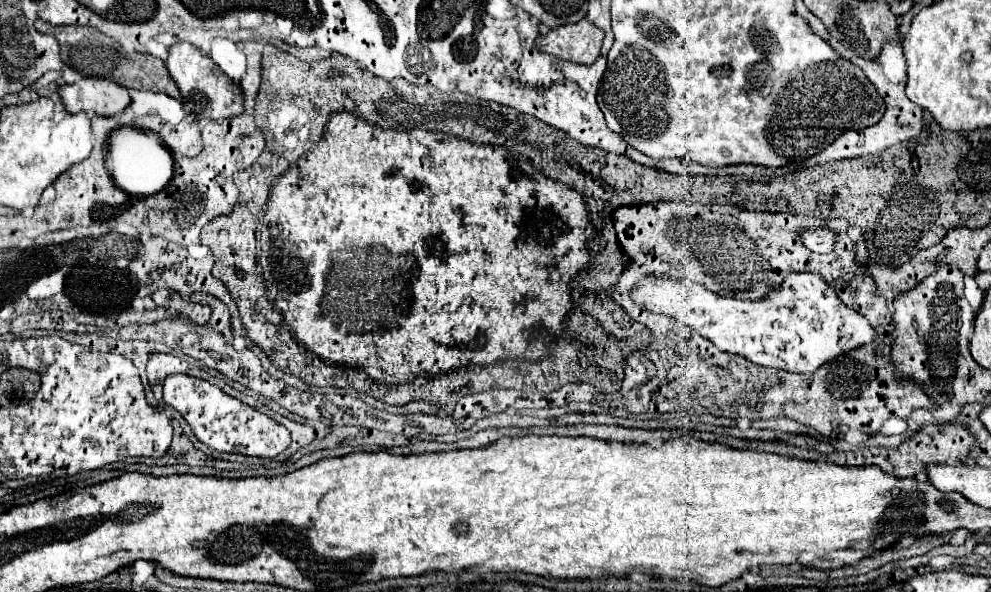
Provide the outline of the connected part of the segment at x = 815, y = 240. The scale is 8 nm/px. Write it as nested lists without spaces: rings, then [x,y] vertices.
[[[821,229],[821,231],[811,231],[803,235],[805,245],[815,251],[815,253],[831,253],[833,251],[833,243],[835,243],[835,233]]]

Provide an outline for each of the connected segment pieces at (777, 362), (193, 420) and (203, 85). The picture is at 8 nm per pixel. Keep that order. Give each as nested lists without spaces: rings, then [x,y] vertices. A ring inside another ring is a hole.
[[[815,273],[789,275],[779,291],[763,301],[739,301],[719,297],[703,285],[681,279],[647,277],[633,293],[633,301],[649,311],[663,313],[675,321],[685,321],[721,351],[741,355],[757,365],[791,373],[813,373],[823,363],[875,339],[869,321],[845,307],[833,287]]]
[[[171,375],[165,379],[163,399],[167,405],[171,405],[175,411],[183,415],[183,419],[191,425],[199,441],[217,451],[273,459],[291,445],[291,433],[287,431],[287,427],[259,413],[257,409],[241,403],[239,399],[229,397],[219,387],[203,379],[189,375]]]
[[[177,43],[169,49],[169,57],[165,61],[173,81],[181,89],[185,113],[197,119],[225,119],[243,113],[243,93],[237,85],[233,85],[225,73],[211,61],[209,55],[201,53],[197,47],[189,43]]]

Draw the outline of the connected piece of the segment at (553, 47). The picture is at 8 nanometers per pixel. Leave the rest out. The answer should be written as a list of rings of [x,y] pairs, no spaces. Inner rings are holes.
[[[581,19],[579,23],[561,25],[543,37],[537,37],[535,47],[563,61],[591,65],[599,57],[603,35],[605,33],[599,27]]]

